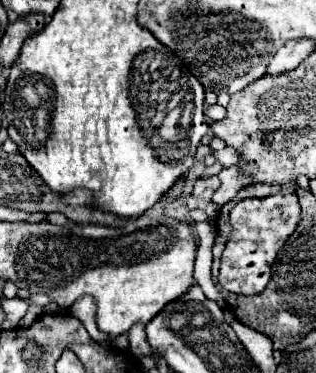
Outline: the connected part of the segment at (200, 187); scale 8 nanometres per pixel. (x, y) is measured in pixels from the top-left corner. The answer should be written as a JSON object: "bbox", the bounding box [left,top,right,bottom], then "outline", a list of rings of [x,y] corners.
{"bbox":[191,175,219,201],"outline":[[[213,175],[213,177],[209,177],[209,179],[197,179],[191,197],[195,197],[195,199],[207,199],[207,201],[209,201],[211,195],[213,195],[213,191],[215,191],[217,187],[219,187],[217,175]]]}

